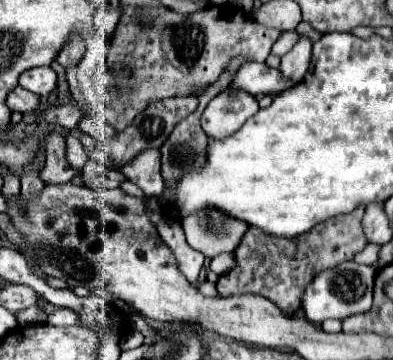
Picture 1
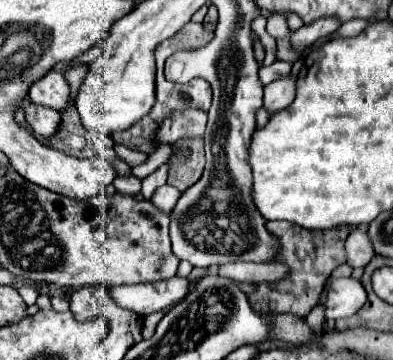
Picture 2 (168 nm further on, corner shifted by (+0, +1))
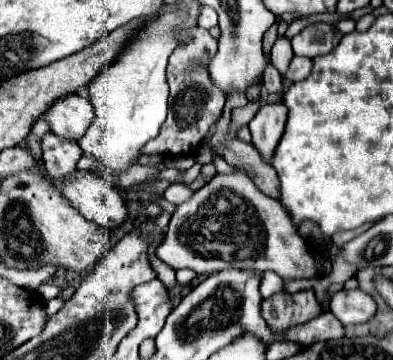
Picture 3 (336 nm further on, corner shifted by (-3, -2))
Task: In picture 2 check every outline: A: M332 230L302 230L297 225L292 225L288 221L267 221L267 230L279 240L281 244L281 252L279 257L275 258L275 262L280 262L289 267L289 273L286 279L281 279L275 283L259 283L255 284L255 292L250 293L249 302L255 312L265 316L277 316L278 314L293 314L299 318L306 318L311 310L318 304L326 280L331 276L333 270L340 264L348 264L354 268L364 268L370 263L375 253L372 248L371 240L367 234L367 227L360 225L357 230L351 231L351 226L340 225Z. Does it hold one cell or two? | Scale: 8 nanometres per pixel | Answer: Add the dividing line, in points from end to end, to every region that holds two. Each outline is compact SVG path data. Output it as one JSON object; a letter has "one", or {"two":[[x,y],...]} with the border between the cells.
{"A":{"two":[[351,231],[344,241],[346,261]]}}

